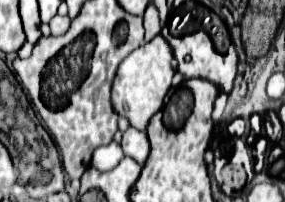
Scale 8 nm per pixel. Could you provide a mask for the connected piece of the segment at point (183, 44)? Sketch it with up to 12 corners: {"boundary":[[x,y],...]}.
{"boundary":[[208,33],[162,37],[184,79],[208,79],[230,93],[238,55],[220,55]]}

